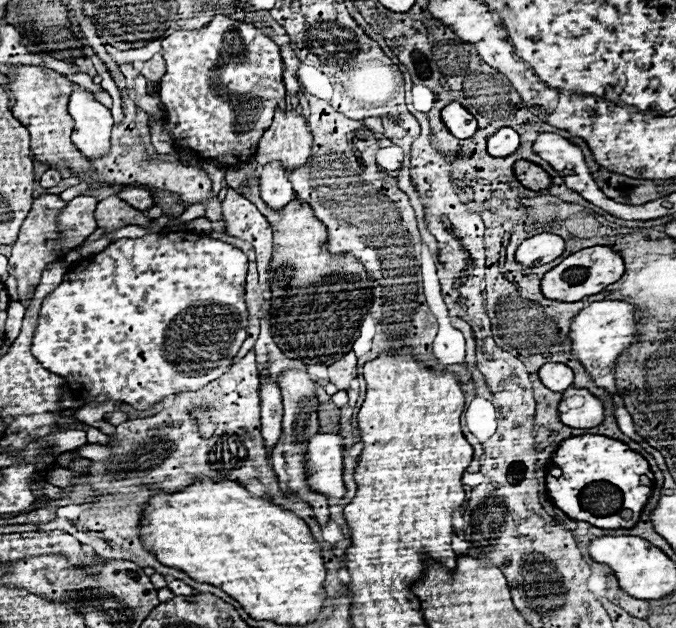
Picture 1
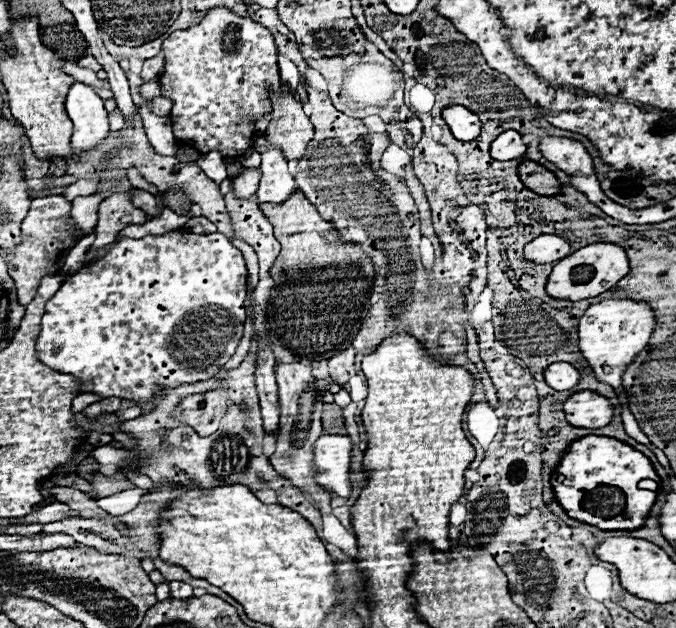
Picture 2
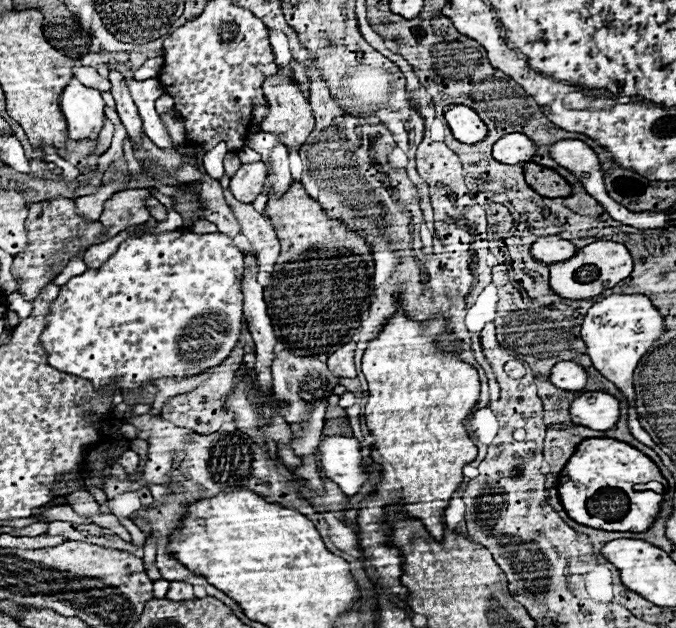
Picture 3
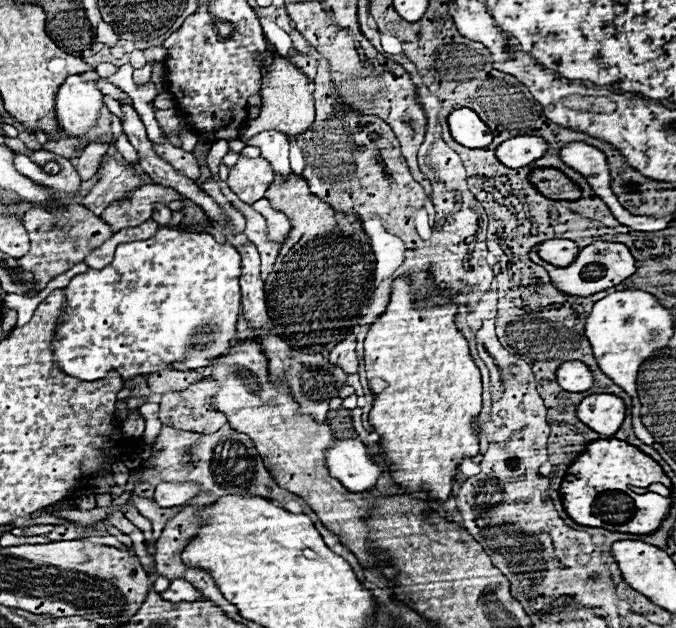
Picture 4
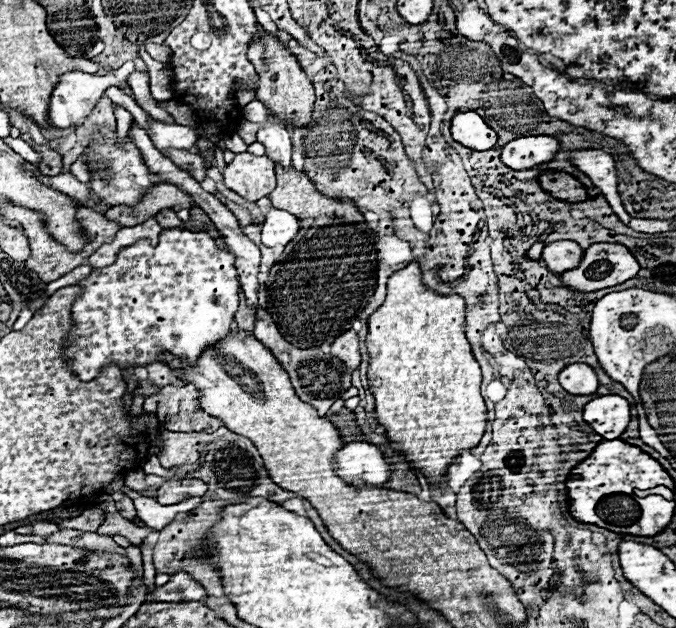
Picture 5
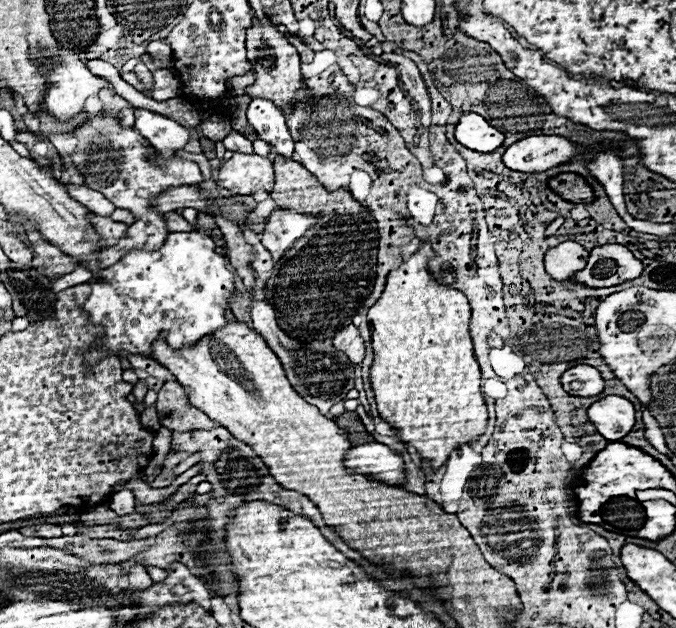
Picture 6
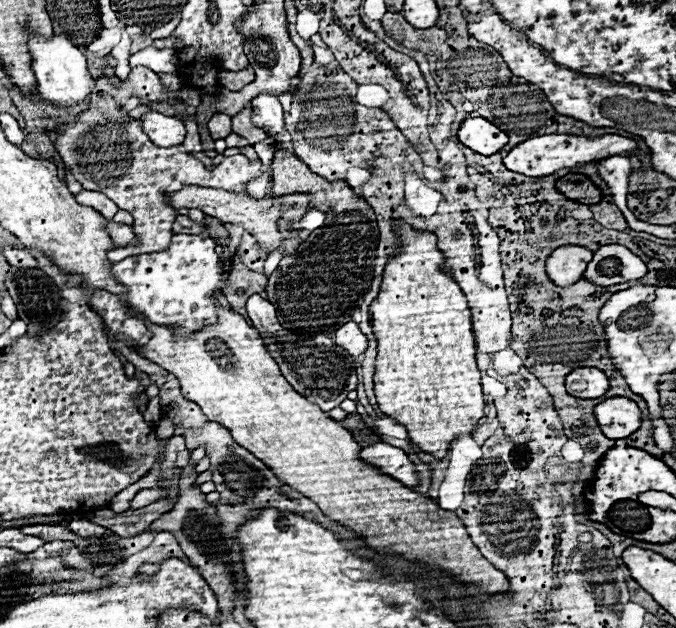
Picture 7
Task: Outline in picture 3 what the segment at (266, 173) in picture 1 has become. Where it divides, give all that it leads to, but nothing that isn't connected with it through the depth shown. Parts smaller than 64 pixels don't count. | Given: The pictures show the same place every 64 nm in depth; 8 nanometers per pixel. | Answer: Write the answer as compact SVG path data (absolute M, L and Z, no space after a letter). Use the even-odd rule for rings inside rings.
M268 132L252 134L252 136L248 136L248 140L244 144L248 148L256 150L268 168L266 188L262 190L262 196L258 196L258 200L254 202L254 206L264 214L268 192L282 194L282 192L286 192L286 186L292 184L290 166L288 166L288 148L280 142L280 138L276 134L268 134Z

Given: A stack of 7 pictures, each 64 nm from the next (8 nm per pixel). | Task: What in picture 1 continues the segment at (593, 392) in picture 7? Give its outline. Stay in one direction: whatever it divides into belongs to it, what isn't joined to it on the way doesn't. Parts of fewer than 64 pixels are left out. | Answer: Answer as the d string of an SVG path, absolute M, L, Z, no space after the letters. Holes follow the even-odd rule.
M548 362L538 370L538 376L546 388L552 392L564 392L574 382L574 372L570 366L560 362Z

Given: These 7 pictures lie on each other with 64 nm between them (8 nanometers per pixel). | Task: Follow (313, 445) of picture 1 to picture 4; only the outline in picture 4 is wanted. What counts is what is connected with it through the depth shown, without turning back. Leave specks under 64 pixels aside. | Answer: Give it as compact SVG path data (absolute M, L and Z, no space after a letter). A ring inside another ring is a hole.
M336 440L326 460L330 474L342 480L342 486L350 488L350 492L364 492L382 476L382 466L360 440Z

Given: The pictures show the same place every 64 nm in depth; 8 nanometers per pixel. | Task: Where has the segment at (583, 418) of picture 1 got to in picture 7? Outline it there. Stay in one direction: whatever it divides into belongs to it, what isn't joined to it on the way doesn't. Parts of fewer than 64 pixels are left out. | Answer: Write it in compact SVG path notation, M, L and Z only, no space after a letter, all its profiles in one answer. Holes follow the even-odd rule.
M624 396L606 398L594 408L594 414L602 432L612 440L634 434L642 422L642 412L638 404Z

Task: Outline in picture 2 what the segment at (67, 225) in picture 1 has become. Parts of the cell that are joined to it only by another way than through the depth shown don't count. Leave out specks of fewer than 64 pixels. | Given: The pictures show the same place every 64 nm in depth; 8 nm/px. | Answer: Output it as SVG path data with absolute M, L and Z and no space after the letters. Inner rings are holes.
M94 194L94 196L78 196L72 200L72 220L74 224L78 224L78 228L82 228L82 232L88 232L96 226L98 220L98 206L104 200L102 194Z

